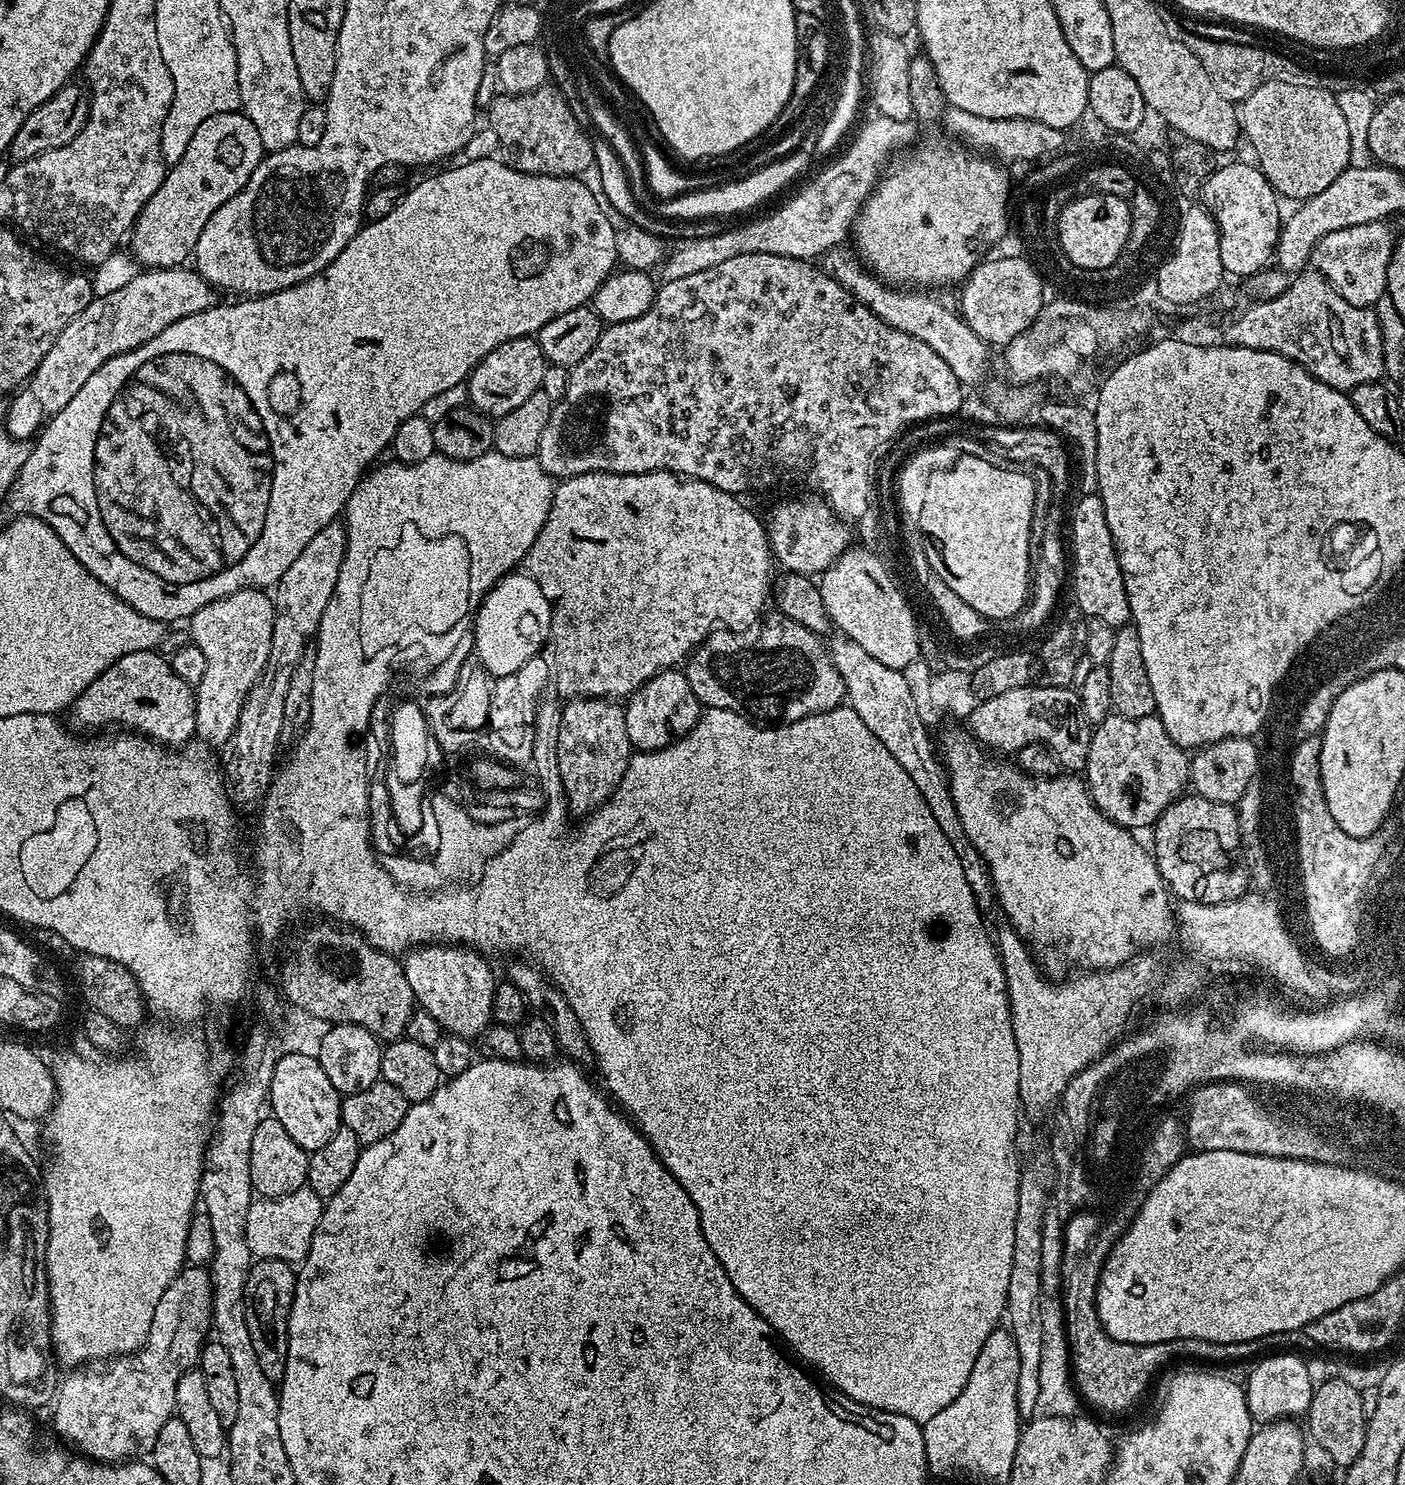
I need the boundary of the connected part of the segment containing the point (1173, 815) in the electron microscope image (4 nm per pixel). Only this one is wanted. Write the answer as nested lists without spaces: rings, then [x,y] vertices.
[[[1185,794],[1156,819],[1154,831],[1151,833],[1153,836],[1150,848],[1154,853],[1160,877],[1164,879],[1173,897],[1179,898],[1190,888],[1190,862],[1194,862],[1192,860],[1194,852],[1202,852],[1202,858],[1212,852],[1212,850],[1192,850],[1192,846],[1214,844],[1216,848],[1216,840],[1230,840],[1230,830],[1236,830],[1236,825],[1240,823],[1236,810],[1231,804],[1210,802],[1195,794]]]

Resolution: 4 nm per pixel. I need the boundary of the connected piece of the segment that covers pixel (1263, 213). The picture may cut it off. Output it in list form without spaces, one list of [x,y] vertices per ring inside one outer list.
[[[1252,162],[1221,163],[1204,183],[1202,200],[1216,217],[1225,273],[1229,277],[1247,278],[1255,272],[1265,271],[1273,259],[1276,243],[1280,241],[1282,215],[1280,216],[1281,201],[1259,167]]]

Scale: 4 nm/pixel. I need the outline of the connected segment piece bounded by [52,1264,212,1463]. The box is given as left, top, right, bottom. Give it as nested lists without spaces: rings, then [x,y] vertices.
[[[191,1266],[180,1269],[162,1292],[150,1330],[144,1342],[132,1353],[123,1353],[103,1364],[90,1362],[73,1369],[65,1381],[59,1383],[54,1398],[54,1428],[57,1434],[78,1446],[83,1455],[98,1462],[115,1463],[136,1460],[151,1455],[155,1439],[164,1422],[175,1413],[178,1379],[192,1365],[199,1361],[200,1351],[207,1341],[206,1332],[211,1329],[212,1284],[209,1271],[203,1266]]]

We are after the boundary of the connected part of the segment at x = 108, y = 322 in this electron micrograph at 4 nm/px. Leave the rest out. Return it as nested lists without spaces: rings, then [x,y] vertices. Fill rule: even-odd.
[[[188,266],[140,270],[126,286],[122,286],[122,290],[96,296],[86,310],[82,310],[82,314],[73,318],[62,334],[58,334],[54,346],[46,352],[46,358],[42,358],[35,372],[11,397],[6,427],[12,439],[31,441],[46,421],[57,416],[62,406],[66,406],[66,402],[70,402],[82,386],[86,386],[86,378],[90,378],[90,374],[98,371],[110,358],[121,356],[123,352],[133,352],[138,346],[150,342],[150,338],[162,334],[166,326],[190,314],[215,308],[217,303],[217,289]]]

